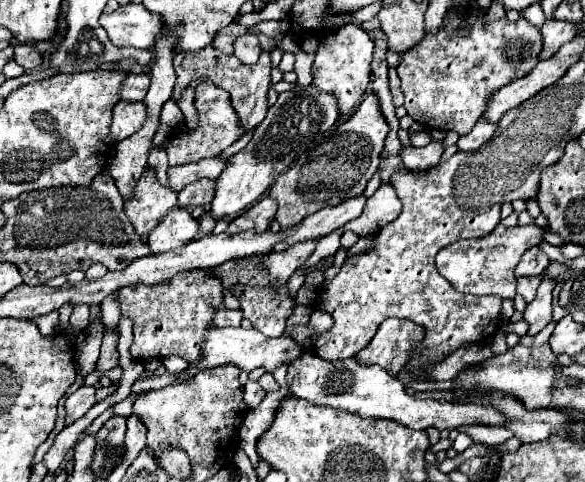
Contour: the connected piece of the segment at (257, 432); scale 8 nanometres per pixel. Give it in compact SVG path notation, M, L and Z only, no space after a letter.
M283 363L273 372L273 376L279 383L280 389L267 393L259 406L253 408L247 414L247 418L245 418L245 422L243 422L243 426L239 430L239 446L241 446L241 450L245 450L245 454L253 462L253 466L257 466L255 438L261 438L263 432L267 432L267 428L271 426L271 420L275 416L275 410L279 408L280 401L289 391L286 380L287 369L288 363Z

